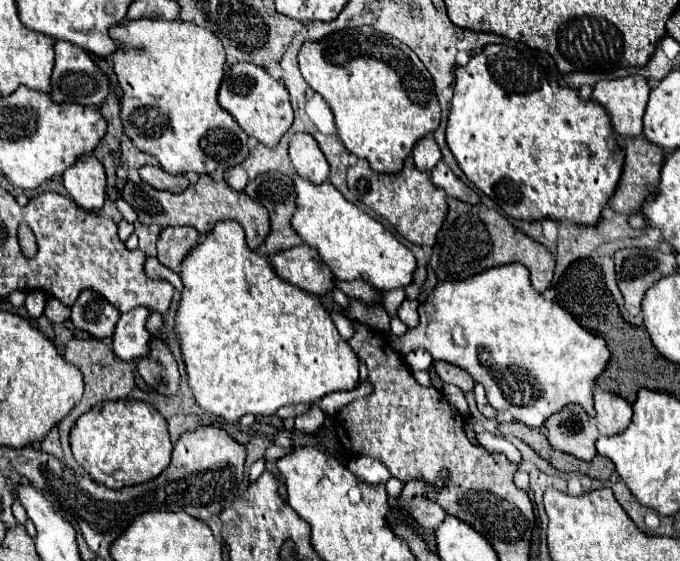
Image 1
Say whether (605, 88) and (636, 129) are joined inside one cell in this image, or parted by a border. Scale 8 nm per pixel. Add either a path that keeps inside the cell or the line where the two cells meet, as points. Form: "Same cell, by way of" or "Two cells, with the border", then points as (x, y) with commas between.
Same cell, by way of (631, 131)

